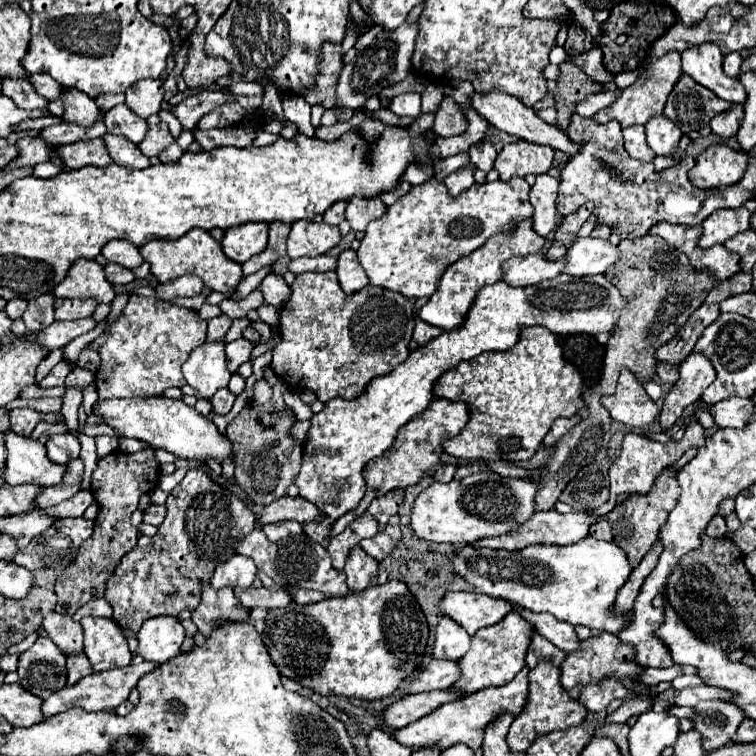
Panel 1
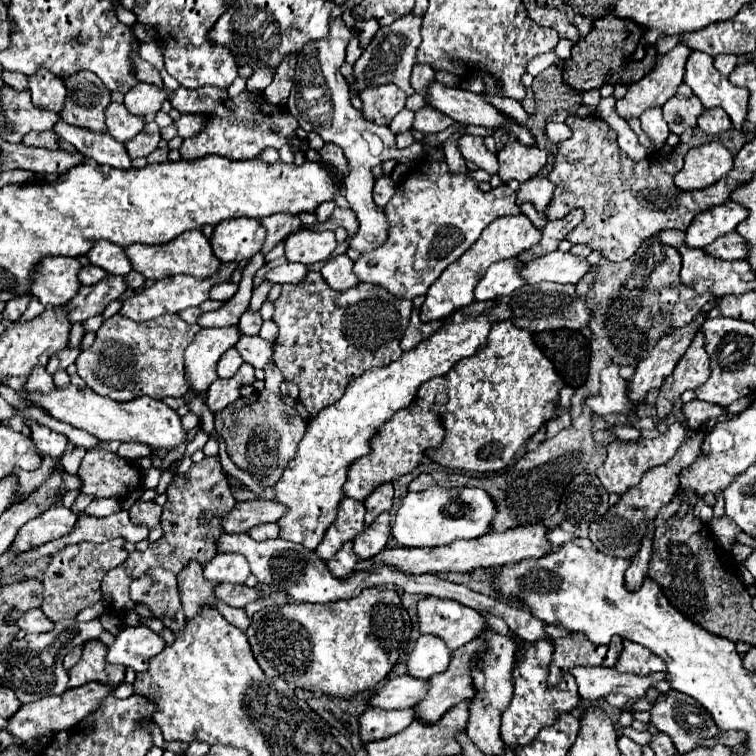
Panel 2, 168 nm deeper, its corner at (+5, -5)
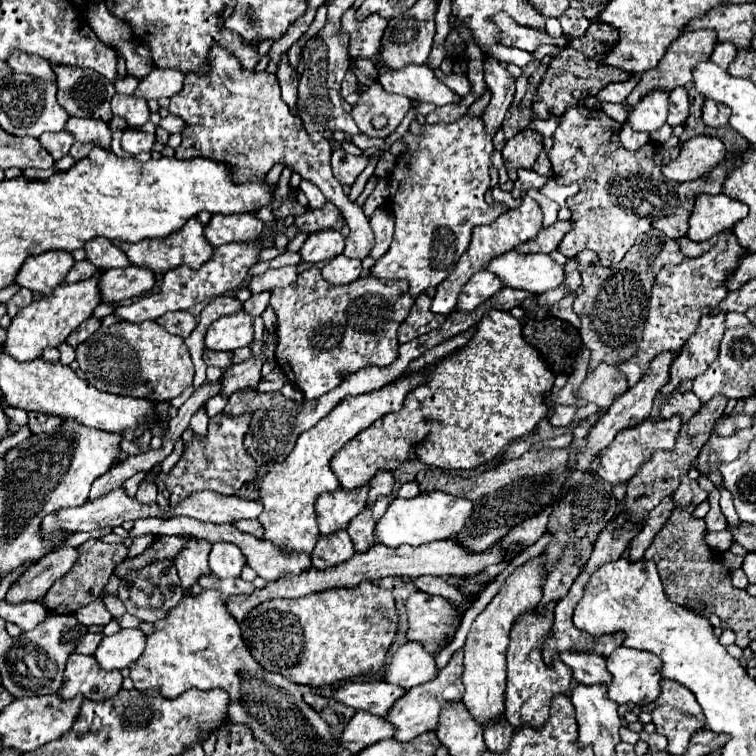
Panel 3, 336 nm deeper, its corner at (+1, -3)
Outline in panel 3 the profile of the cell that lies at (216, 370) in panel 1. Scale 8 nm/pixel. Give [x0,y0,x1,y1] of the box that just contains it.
[204,312,254,350]

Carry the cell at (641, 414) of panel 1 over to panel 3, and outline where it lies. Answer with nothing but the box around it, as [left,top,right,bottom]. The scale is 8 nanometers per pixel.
[574,364,628,410]

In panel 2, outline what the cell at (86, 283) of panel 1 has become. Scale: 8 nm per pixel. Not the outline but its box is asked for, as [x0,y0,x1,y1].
[30,258,80,308]

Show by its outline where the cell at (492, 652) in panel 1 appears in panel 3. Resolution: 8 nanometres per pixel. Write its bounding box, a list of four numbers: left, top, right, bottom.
[386,650,464,742]

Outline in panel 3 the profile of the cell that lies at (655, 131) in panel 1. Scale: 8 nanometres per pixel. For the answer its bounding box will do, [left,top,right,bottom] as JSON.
[628,90,668,132]

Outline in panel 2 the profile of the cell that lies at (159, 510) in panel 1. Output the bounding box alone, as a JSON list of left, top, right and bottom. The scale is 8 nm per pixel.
[130,502,162,528]

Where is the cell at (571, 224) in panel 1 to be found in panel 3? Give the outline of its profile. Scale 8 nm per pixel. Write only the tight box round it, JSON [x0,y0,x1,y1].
[516,220,572,254]

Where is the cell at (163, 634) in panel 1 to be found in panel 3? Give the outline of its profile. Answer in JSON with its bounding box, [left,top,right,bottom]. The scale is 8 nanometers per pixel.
[94,628,146,670]

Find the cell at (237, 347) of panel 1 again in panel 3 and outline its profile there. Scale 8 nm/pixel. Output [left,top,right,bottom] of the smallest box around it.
[204,350,232,370]

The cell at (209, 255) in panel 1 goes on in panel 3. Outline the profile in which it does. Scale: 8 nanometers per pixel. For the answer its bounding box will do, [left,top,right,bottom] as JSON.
[114,218,214,274]

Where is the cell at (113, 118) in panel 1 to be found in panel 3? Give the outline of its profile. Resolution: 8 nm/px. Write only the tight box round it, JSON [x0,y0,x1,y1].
[112,94,150,128]

